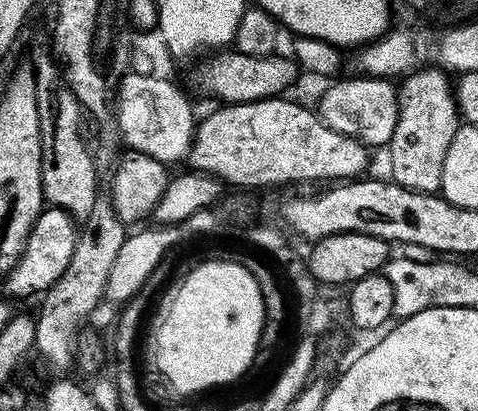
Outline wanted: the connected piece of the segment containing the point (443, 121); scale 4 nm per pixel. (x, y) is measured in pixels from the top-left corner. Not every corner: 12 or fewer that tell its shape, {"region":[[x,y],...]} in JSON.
{"region":[[439,66],[399,84],[391,182],[439,192],[462,123]]}

